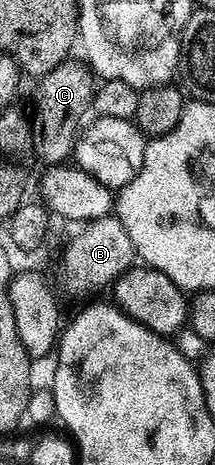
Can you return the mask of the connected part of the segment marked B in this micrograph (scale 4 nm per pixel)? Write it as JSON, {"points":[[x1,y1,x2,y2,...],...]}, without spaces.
{"points":[[109,214,103,219,84,222,83,227,67,243,63,251,63,260,59,263,59,283,71,295,83,299,86,295,95,295,102,287,110,288,120,275,129,270,136,262,137,256,129,241,129,233]]}

